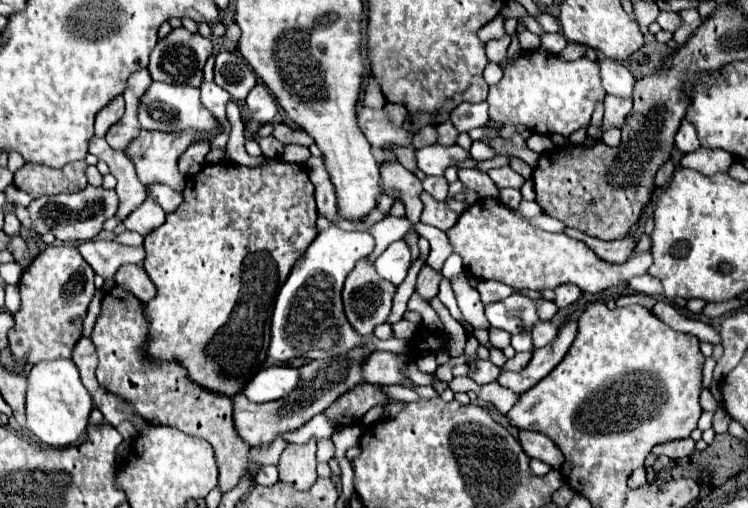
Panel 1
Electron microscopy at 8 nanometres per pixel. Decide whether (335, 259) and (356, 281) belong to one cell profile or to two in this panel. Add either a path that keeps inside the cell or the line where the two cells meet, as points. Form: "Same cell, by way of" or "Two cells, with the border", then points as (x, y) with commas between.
Two cells, with the border (365, 258), (360, 259), (354, 269), (352, 269), (352, 272), (346, 277), (341, 294), (343, 308), (350, 325), (356, 330), (356, 333), (363, 336)

